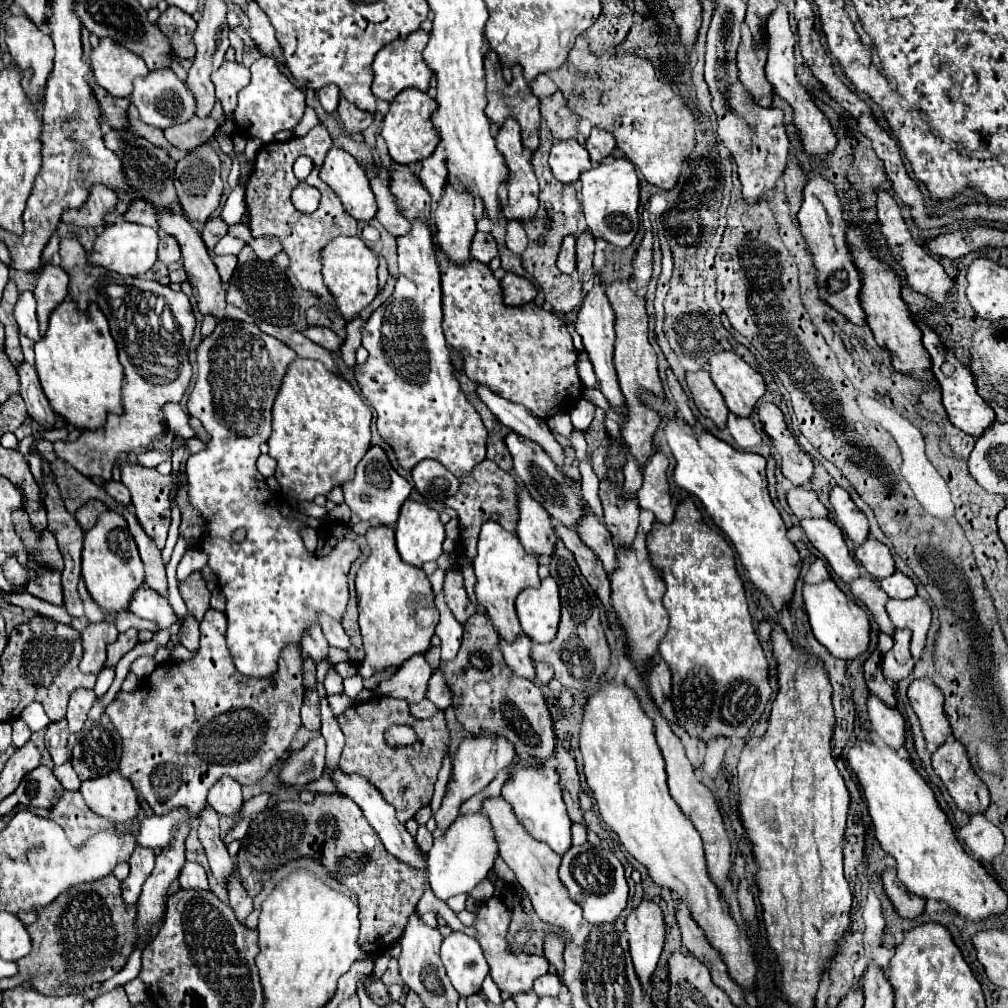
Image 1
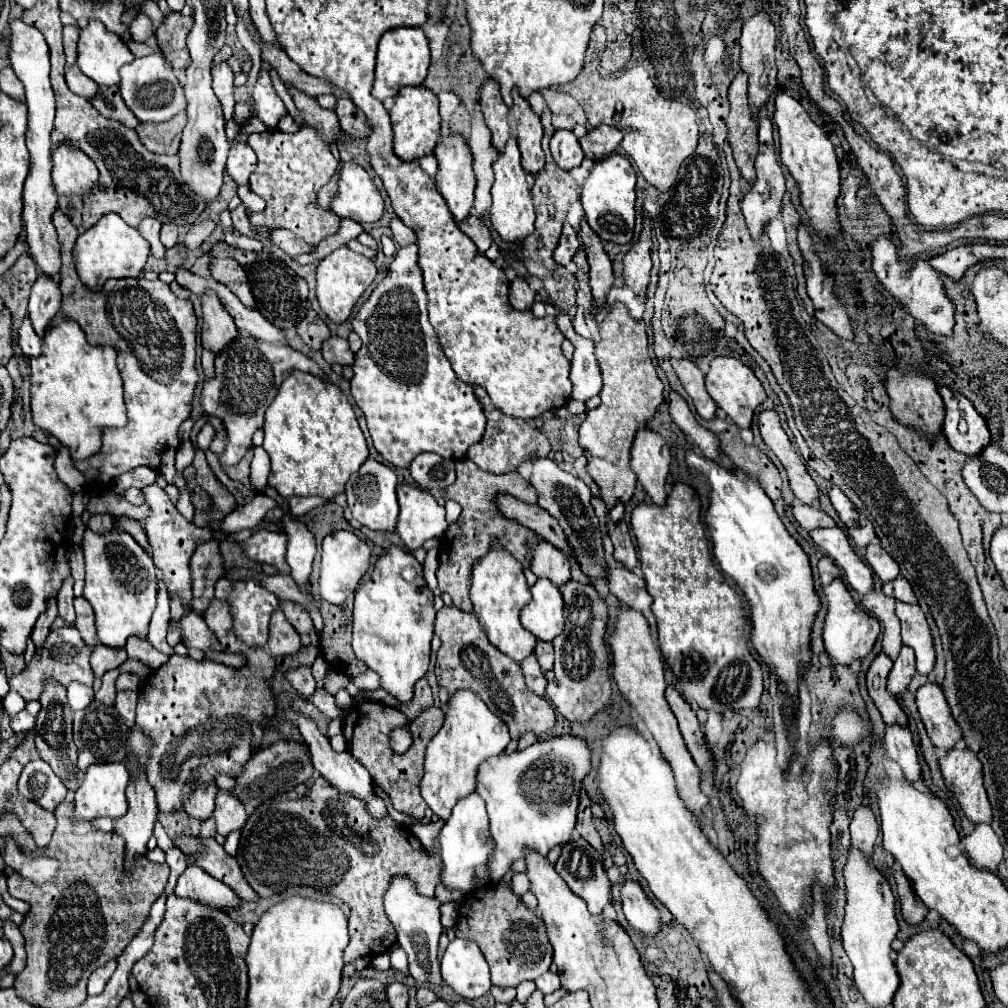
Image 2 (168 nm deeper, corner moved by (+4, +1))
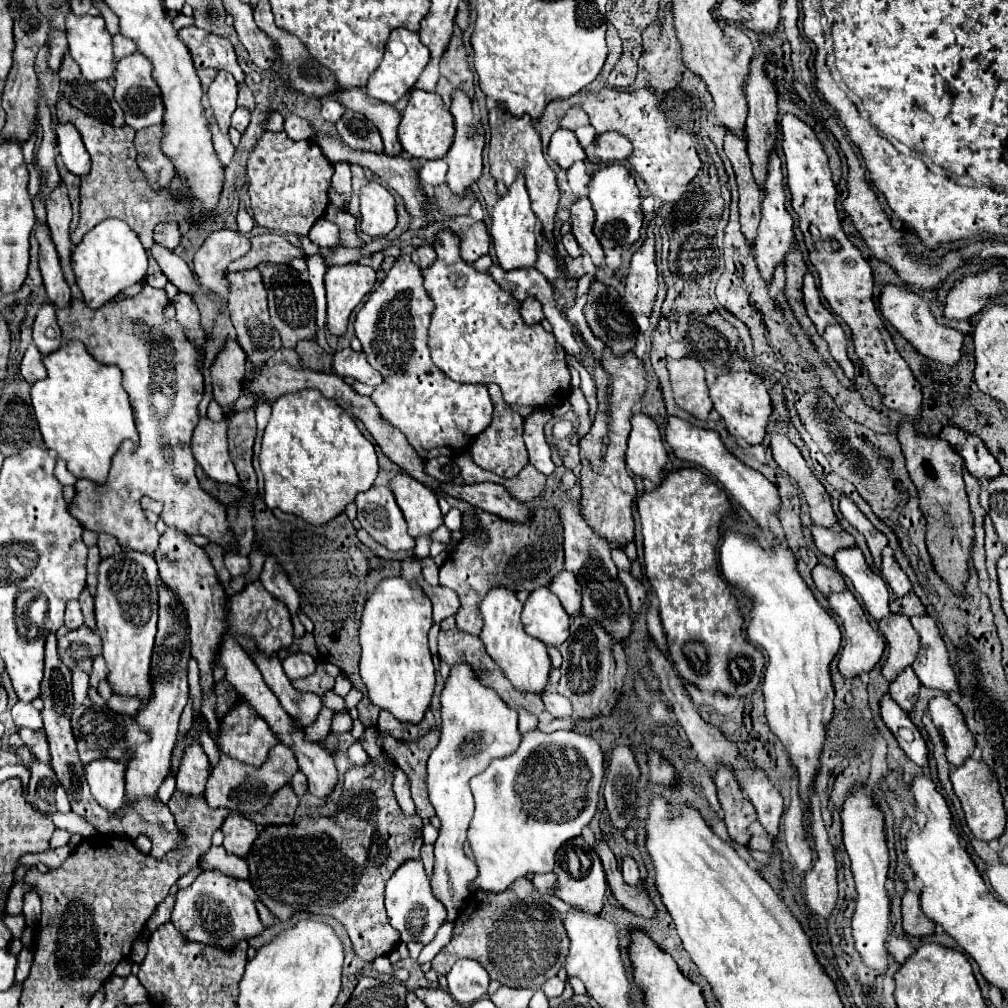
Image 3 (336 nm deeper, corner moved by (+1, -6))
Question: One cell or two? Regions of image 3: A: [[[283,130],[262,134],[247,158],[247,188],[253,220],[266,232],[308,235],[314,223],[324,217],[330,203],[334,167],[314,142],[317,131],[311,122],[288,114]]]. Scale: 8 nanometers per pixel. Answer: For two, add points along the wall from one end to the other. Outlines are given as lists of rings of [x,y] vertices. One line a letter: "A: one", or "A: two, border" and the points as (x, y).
A: two, border (283, 132), (295, 140), (312, 139)

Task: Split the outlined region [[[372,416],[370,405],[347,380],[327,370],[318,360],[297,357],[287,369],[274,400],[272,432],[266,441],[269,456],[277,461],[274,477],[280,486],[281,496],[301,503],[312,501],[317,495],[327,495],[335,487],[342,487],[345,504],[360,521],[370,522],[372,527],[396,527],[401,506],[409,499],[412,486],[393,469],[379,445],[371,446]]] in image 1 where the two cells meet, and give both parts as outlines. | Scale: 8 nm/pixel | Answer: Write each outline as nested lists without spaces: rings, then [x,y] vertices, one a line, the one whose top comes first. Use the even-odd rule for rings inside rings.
[[[297,357],[297,359],[290,364],[289,368],[287,369],[287,373],[283,377],[279,393],[277,393],[277,396],[274,400],[272,406],[272,432],[266,441],[266,443],[269,445],[269,456],[277,461],[274,477],[280,486],[281,496],[294,498],[294,500],[296,500],[298,503],[303,501],[312,501],[317,495],[327,495],[329,492],[331,492],[331,489],[335,487],[342,487],[343,483],[347,482],[348,480],[352,480],[356,474],[357,465],[359,465],[359,462],[361,462],[361,459],[363,459],[363,456],[365,456],[366,452],[369,451],[369,448],[372,448],[372,436],[370,430],[372,416],[370,405],[366,403],[364,397],[362,397],[360,393],[357,393],[354,390],[353,386],[347,382],[347,380],[338,375],[338,373],[327,370],[323,363],[318,362],[318,360]]]
[[[373,445],[357,465],[352,480],[342,484],[344,502],[349,506],[351,513],[357,515],[360,521],[370,522],[372,527],[396,527],[401,506],[412,492],[408,480],[402,478],[389,461],[384,450],[379,445]]]

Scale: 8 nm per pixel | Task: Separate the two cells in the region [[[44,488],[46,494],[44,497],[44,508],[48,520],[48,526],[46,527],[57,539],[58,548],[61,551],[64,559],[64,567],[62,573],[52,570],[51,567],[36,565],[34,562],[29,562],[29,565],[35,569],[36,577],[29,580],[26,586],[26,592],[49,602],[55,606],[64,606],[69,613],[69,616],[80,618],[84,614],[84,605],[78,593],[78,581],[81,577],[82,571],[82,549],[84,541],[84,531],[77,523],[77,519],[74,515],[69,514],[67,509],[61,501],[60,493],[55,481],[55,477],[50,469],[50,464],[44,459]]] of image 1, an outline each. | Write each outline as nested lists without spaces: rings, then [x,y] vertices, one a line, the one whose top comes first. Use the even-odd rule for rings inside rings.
[[[44,459],[44,488],[46,489],[46,494],[44,497],[44,508],[46,511],[46,516],[48,520],[48,526],[46,527],[53,534],[55,539],[57,539],[58,548],[61,551],[64,559],[64,567],[62,570],[62,586],[64,595],[63,606],[67,609],[69,616],[80,618],[84,614],[84,605],[82,604],[81,598],[78,593],[78,581],[81,577],[82,571],[82,549],[84,541],[84,531],[80,528],[77,523],[77,519],[74,515],[69,514],[67,509],[61,501],[60,493],[55,481],[55,477],[50,469],[50,464]]]
[[[29,562],[29,565],[35,569],[36,577],[29,580],[26,592],[49,604],[63,606],[62,573],[52,570],[51,567],[36,565],[34,562]]]

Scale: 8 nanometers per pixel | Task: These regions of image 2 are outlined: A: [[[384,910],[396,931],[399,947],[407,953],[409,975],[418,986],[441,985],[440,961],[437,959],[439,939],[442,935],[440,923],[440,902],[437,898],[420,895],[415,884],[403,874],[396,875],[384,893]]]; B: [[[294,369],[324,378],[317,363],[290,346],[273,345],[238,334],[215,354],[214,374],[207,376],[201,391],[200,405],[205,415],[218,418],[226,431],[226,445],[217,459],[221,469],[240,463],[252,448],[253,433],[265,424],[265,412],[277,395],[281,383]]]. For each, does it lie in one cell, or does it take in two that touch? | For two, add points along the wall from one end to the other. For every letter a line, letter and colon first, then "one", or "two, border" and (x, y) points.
A: one
B: one

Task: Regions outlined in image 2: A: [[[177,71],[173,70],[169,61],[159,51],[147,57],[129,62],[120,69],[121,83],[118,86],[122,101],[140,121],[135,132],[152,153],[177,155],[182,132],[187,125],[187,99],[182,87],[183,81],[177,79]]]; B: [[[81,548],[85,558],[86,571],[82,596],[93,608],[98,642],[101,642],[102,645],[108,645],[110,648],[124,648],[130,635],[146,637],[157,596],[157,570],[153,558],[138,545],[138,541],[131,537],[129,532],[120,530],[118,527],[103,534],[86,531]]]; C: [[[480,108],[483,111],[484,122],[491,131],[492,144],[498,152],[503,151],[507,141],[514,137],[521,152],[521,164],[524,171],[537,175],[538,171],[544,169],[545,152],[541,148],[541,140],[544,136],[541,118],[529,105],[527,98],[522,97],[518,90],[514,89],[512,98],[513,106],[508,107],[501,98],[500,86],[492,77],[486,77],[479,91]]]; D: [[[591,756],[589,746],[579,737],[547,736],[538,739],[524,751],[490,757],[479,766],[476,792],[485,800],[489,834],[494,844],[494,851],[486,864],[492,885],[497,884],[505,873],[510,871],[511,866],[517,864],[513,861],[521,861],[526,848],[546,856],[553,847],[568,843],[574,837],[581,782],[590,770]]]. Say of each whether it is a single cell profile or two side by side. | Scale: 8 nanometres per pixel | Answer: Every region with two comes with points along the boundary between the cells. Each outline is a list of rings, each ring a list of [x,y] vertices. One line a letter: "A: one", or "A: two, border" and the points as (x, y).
A: two, border (185, 111), (178, 112), (168, 120), (140, 123)
B: one
C: one
D: one

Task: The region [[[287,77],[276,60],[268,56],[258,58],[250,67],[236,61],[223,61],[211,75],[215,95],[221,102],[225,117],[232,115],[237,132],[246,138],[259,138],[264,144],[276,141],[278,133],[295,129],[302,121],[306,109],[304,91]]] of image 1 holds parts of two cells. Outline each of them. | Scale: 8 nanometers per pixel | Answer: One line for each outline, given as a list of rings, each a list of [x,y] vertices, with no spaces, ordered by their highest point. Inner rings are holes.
[[[262,56],[250,66],[250,81],[238,93],[238,103],[233,112],[237,132],[246,138],[259,138],[264,144],[276,141],[281,131],[295,129],[302,121],[306,109],[303,89],[287,78],[275,59]]]
[[[223,61],[221,67],[212,73],[211,79],[224,115],[229,118],[237,106],[238,93],[249,84],[250,67],[245,67],[236,61]]]

